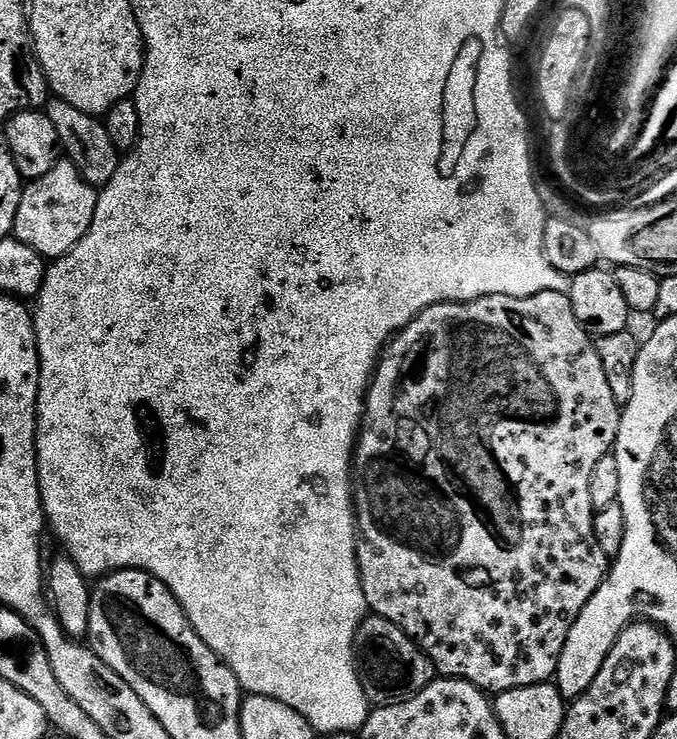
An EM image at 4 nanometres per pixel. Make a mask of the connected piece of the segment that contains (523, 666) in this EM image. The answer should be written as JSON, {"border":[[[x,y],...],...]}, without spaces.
{"border":[[[543,292],[526,298],[483,296],[477,300],[435,304],[422,310],[418,318],[410,321],[404,329],[389,340],[387,348],[380,354],[376,371],[372,373],[372,383],[368,385],[368,396],[364,400],[364,419],[360,421],[360,435],[352,457],[352,495],[356,505],[359,536],[356,541],[356,557],[362,582],[362,594],[366,594],[369,613],[386,618],[386,622],[394,622],[394,626],[402,629],[428,655],[430,662],[436,667],[441,677],[465,680],[474,687],[482,689],[486,694],[499,694],[522,686],[549,683],[558,670],[558,662],[562,658],[562,646],[566,646],[566,638],[570,638],[570,630],[574,622],[578,622],[578,614],[586,610],[586,602],[590,602],[590,598],[598,594],[598,586],[602,586],[602,582],[608,576],[610,558],[606,550],[602,550],[602,546],[598,544],[598,534],[594,534],[594,518],[598,510],[594,506],[594,497],[590,494],[590,482],[594,482],[594,470],[598,462],[602,462],[602,458],[613,455],[620,429],[621,411],[621,404],[610,391],[610,382],[606,379],[602,358],[598,358],[596,340],[585,330],[582,322],[578,322],[567,292]]]}

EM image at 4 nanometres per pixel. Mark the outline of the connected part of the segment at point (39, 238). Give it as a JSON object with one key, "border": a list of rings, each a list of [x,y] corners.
{"border":[[[66,158],[61,159],[50,170],[50,174],[42,174],[42,178],[31,181],[25,187],[18,218],[14,229],[15,239],[26,242],[38,254],[49,261],[66,255],[90,230],[90,222],[94,222],[97,189],[86,183],[80,171]]]}

